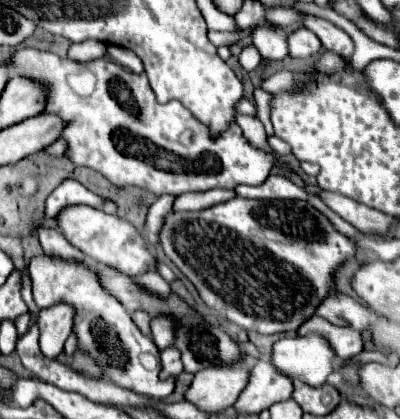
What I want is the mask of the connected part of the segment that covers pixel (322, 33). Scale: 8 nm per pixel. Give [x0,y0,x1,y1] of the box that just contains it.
[300,14,354,58]

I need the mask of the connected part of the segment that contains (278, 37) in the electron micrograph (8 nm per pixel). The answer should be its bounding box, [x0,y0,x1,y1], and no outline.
[252,28,288,60]

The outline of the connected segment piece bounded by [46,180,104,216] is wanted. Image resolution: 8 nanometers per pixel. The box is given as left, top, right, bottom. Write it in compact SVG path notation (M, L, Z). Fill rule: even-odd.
M64 180L52 196L46 200L46 214L48 216L58 216L58 212L66 206L76 206L76 204L86 204L98 208L104 200L96 194L92 194L88 188L84 188L76 180Z

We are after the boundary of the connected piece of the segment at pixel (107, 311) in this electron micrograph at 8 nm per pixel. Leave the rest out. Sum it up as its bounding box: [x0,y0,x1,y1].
[28,254,176,400]

